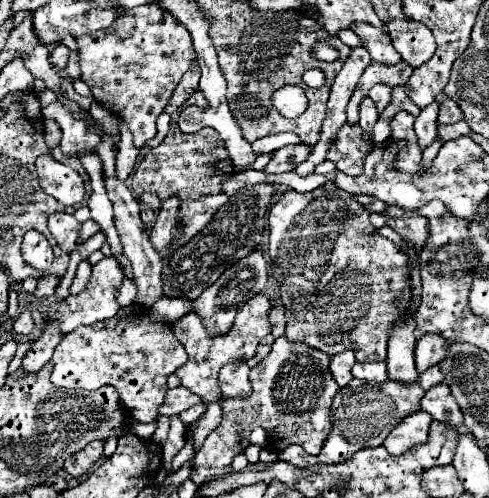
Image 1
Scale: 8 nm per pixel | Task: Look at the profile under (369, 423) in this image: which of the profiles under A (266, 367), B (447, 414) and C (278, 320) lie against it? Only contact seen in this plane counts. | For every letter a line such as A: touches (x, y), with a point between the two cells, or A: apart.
A: touches (332, 403)
B: touches (419, 401)
C: apart

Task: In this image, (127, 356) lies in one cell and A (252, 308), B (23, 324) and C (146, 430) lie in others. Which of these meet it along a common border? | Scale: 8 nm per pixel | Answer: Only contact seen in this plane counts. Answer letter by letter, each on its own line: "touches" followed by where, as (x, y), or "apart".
A: touches (182, 344)
B: apart
C: touches (148, 422)

